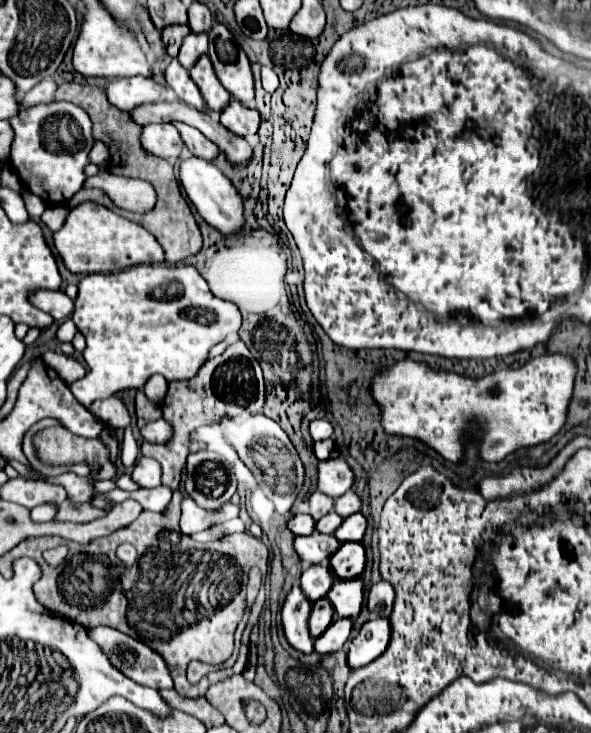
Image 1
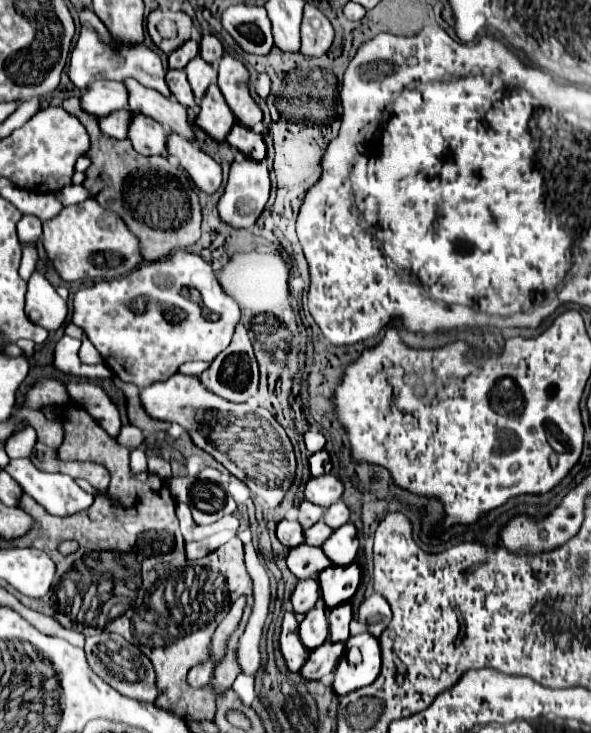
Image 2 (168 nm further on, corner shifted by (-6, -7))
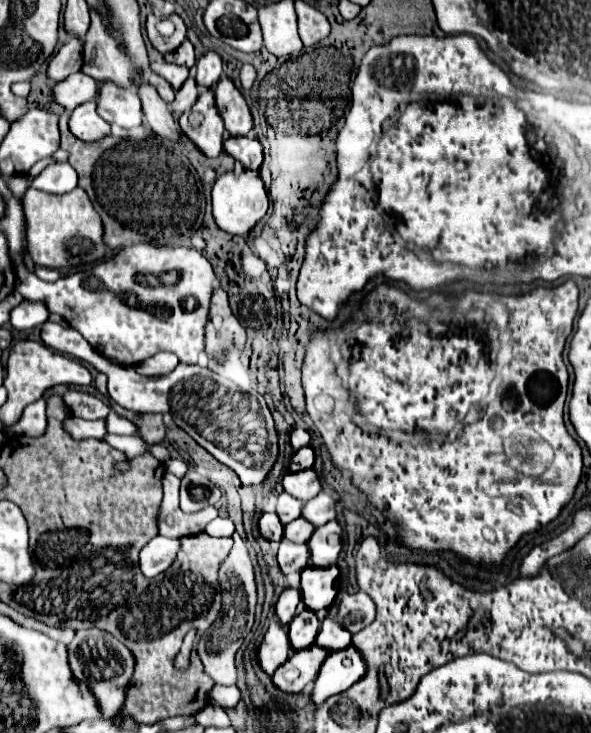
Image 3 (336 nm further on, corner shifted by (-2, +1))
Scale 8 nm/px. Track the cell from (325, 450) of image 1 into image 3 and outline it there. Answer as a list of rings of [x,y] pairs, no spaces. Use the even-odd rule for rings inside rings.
[[[302,447],[302,449],[298,449],[292,455],[288,469],[292,473],[296,473],[296,471],[302,471],[302,469],[310,469],[312,465],[314,465],[314,451],[312,451],[312,447]]]

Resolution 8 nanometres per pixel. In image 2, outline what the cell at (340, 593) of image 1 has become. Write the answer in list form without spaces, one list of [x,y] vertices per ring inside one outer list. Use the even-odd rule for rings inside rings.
[[[350,601],[340,603],[340,607],[330,609],[328,623],[330,623],[330,641],[346,641],[350,637],[350,623],[352,623],[352,605]]]

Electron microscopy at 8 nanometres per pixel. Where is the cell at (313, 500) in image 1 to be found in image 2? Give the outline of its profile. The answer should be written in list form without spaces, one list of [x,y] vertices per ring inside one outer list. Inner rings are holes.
[[[302,501],[300,503],[300,515],[298,515],[298,521],[304,529],[312,527],[314,523],[318,523],[324,515],[324,509],[322,507],[316,507],[314,503],[308,503],[308,501]]]

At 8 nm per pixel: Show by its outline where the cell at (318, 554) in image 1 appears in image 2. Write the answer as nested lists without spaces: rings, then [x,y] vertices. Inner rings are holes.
[[[302,543],[300,547],[292,547],[286,555],[286,563],[298,579],[314,577],[332,565],[320,547],[312,547],[306,543]]]

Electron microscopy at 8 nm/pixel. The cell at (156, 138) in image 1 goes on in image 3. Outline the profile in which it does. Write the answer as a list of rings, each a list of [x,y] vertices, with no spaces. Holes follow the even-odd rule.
[[[112,81],[100,83],[100,95],[96,97],[96,111],[110,125],[124,129],[142,125],[142,103],[136,91],[118,87]]]

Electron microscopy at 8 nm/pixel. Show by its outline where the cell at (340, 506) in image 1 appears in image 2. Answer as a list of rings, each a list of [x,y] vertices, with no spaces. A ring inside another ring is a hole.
[[[344,501],[334,503],[324,513],[324,523],[328,523],[332,529],[338,529],[340,525],[344,525],[348,521],[350,521],[350,509],[348,509],[348,505]]]

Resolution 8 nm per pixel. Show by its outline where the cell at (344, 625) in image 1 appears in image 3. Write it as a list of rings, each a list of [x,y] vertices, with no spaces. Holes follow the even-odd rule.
[[[316,645],[294,651],[292,657],[274,671],[272,683],[284,693],[302,693],[316,679],[326,655],[328,651]]]

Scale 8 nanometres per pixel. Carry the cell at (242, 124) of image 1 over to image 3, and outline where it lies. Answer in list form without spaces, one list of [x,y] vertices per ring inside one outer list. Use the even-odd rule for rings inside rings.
[[[228,137],[224,141],[224,153],[234,157],[244,165],[244,169],[258,171],[262,165],[262,145],[256,139],[248,137]]]

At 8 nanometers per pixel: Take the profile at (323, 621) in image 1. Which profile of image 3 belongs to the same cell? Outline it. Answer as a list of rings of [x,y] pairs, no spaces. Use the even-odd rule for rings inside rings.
[[[302,609],[290,623],[290,629],[288,629],[288,639],[290,639],[290,645],[294,651],[300,651],[300,649],[308,649],[316,635],[318,635],[318,629],[320,629],[320,623],[316,619],[316,615],[310,611],[310,609]]]

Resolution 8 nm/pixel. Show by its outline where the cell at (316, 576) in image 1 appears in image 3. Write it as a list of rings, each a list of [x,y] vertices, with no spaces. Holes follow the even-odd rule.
[[[284,589],[278,603],[276,603],[276,617],[280,621],[280,625],[288,625],[294,615],[296,615],[296,607],[300,603],[300,591],[298,589]]]

